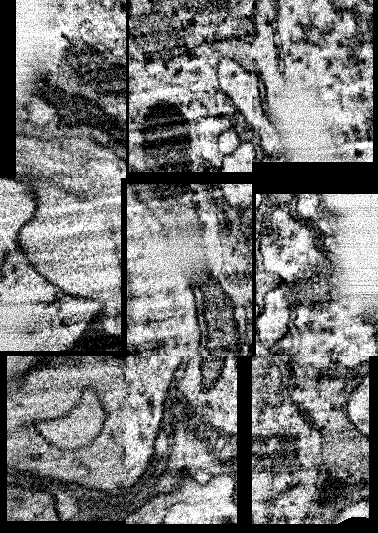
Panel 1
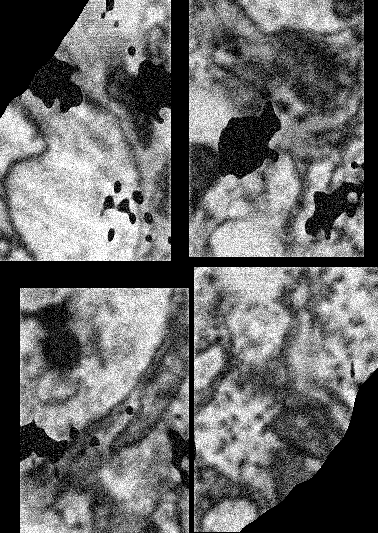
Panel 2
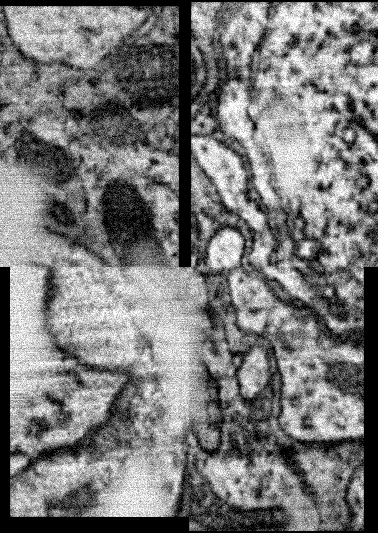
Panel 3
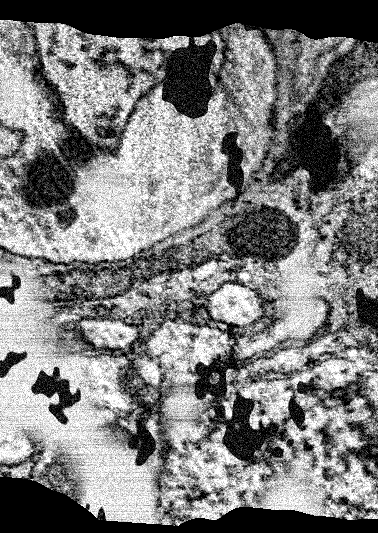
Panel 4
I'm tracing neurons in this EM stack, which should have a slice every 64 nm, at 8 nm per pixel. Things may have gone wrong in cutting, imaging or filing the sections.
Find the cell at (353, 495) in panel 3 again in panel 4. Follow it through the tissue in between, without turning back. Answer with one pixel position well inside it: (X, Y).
(3, 442)

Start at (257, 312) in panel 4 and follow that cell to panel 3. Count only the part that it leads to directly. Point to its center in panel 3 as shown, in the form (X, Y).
(224, 254)

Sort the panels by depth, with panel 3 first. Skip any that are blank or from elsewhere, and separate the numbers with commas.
3, 1, 2, 4

